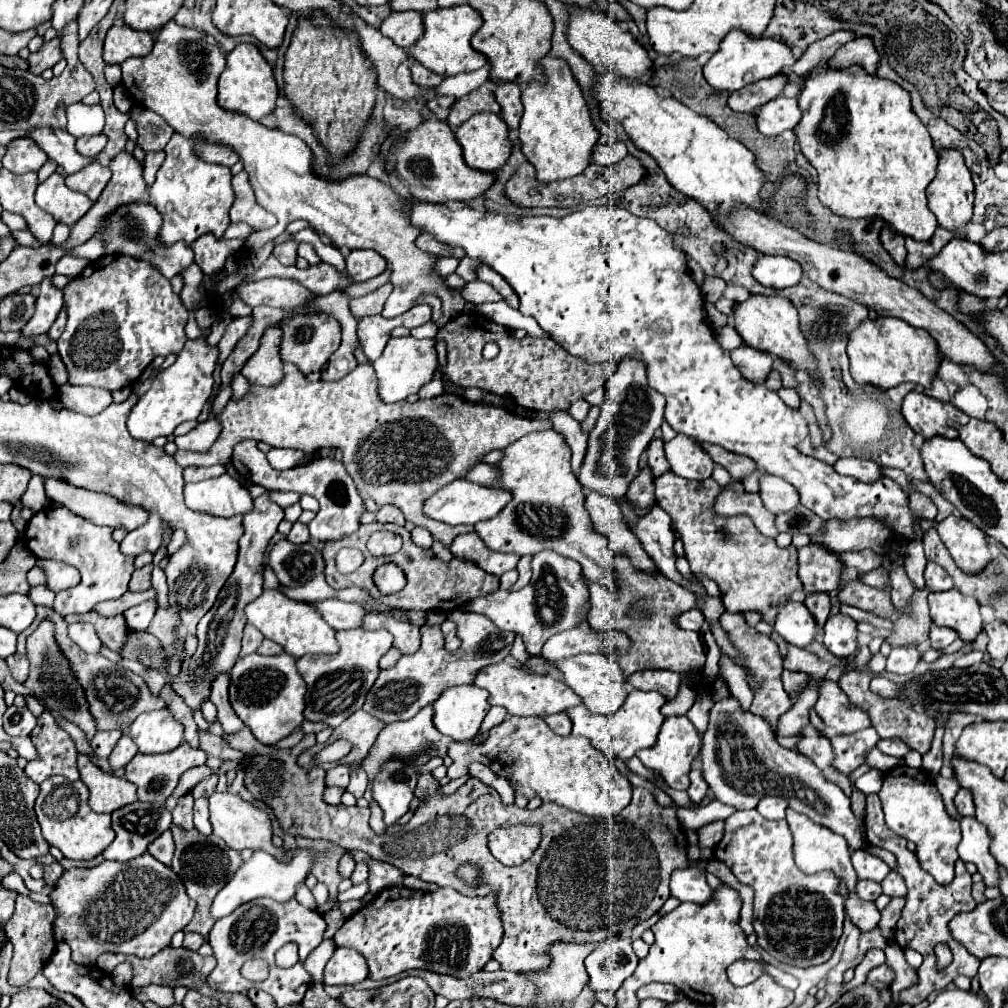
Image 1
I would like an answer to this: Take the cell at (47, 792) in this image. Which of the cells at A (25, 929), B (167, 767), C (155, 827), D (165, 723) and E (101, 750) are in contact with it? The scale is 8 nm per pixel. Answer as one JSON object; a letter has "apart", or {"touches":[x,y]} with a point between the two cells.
{"A":"apart","B":"apart","C":{"touches":[114,833]},"D":"apart","E":"apart"}

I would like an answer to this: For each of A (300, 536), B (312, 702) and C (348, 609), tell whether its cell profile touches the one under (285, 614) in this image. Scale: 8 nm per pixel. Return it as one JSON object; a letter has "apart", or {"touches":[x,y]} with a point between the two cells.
{"A":"apart","B":{"touches":[324,653]},"C":{"touches":[323,618]}}

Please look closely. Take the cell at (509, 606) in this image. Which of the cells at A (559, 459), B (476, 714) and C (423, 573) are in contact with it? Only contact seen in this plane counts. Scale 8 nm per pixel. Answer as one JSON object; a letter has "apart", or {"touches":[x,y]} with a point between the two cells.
{"A":{"touches":[565,556]},"B":"apart","C":{"touches":[478,596]}}

